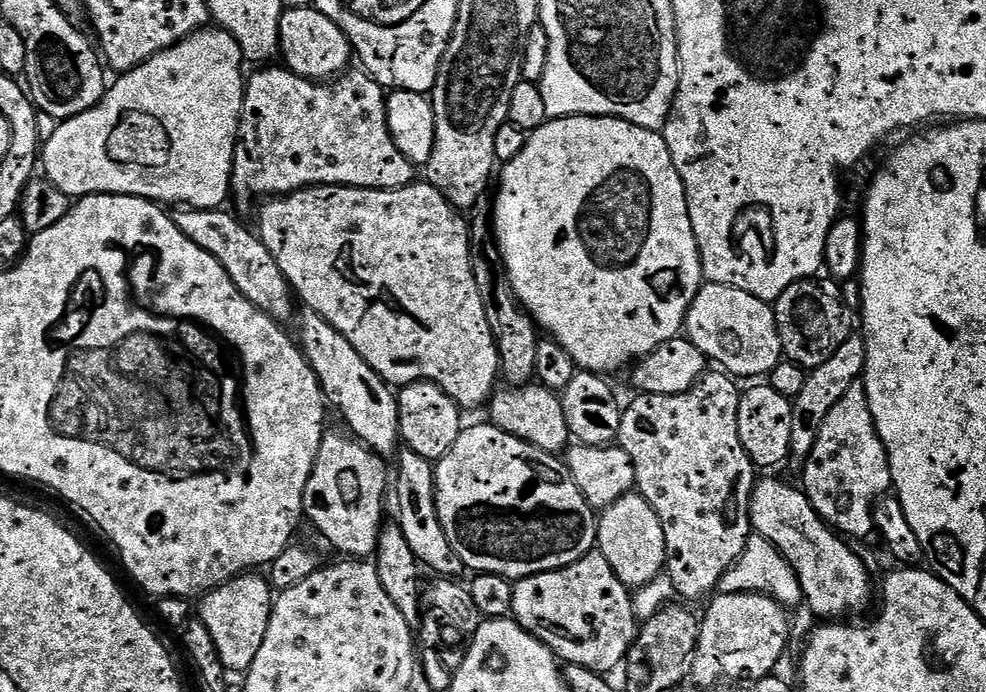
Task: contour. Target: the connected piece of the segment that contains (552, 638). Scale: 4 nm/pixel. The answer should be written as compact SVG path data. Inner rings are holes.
M596 550L565 568L539 572L515 581L510 612L517 624L543 642L565 665L589 668L591 672L601 674L608 674L611 668L620 668L625 663L638 631L638 617L632 607L629 588L614 574L610 562Z

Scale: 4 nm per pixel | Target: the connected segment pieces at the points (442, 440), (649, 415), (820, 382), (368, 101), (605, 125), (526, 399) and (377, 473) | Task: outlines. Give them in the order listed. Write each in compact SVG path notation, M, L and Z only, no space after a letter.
M419 380L413 384L403 385L399 389L396 401L400 415L400 438L403 447L413 456L439 462L452 449L454 442L461 434L462 409L456 405L454 398L450 398L450 394L446 394L446 390L442 390L429 380Z
M708 370L697 380L692 388L678 394L654 394L646 396L637 395L637 400L632 400L620 413L620 434L618 437L619 447L630 454L630 462L634 462L634 474L636 475L636 488L639 495L650 502L654 514L658 514L658 522L662 522L662 534L666 542L666 554L664 555L664 567L668 581L672 584L673 593L677 597L685 596L688 600L700 600L711 597L713 593L721 587L723 576L731 570L733 564L742 555L744 546L747 544L752 532L752 519L748 516L748 503L752 497L752 488L758 479L757 469L754 467L752 459L746 454L742 446L742 438L738 438L738 406L742 388L739 388L737 381L733 377L720 370Z
M850 334L838 347L832 351L830 358L822 362L822 366L811 369L806 378L806 384L802 386L802 394L798 394L792 401L792 417L790 418L790 453L791 459L803 462L808 459L810 450L814 448L814 442L818 440L818 430L822 430L822 421L830 409L836 405L838 398L850 390L850 386L864 375L864 363L866 362L866 350L864 338L860 334Z
M264 66L253 71L256 73L253 76L251 73L244 85L244 105L240 115L240 129L236 135L236 149L232 159L232 187L235 195L275 198L286 196L289 192L298 192L301 188L311 188L321 184L342 184L345 188L401 188L417 179L417 165L408 160L406 154L402 154L402 150L398 150L398 146L394 146L394 138L390 134L386 118L386 106L388 105L386 92L373 76L369 76L363 70L357 70L357 72L348 70L327 82L317 82L308 80L305 76L294 74L287 66L272 67L276 66Z
M616 116L552 118L547 124L527 133L521 152L505 163L502 170L504 173L500 176L500 189L496 192L496 206L491 209L490 224L494 229L495 244L504 260L512 293L516 295L523 311L531 317L535 327L555 340L558 346L562 346L576 363L577 369L597 374L609 374L608 372L616 372L624 367L627 369L641 356L653 352L662 342L675 340L681 335L688 307L694 302L696 291L702 287L704 271L700 265L694 226L690 226L686 190L660 132L634 126Z
M531 382L520 387L501 387L491 397L486 412L492 415L489 417L496 427L514 438L522 438L522 442L530 442L530 446L538 446L538 450L560 454L569 447L570 437L566 426L564 401L552 389L544 387L539 382Z
M328 434L320 443L312 473L306 482L303 515L338 551L344 552L340 554L348 558L368 558L376 551L376 539L380 536L382 521L385 519L384 487L387 484L389 487L390 472L384 469L385 461L376 453L365 448L359 440L344 436Z

